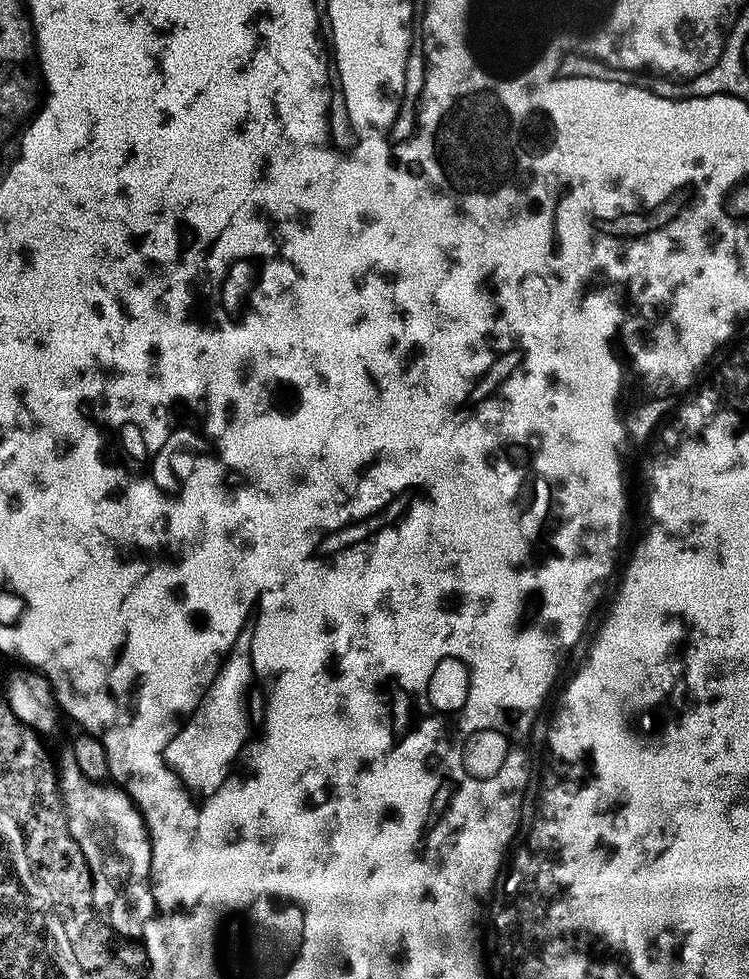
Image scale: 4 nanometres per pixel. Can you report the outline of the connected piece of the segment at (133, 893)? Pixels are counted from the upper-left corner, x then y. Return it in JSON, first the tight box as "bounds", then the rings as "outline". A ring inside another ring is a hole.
{"bounds":[58,758,158,938],"outline":[[[71,758],[65,759],[64,765],[59,765],[58,768],[58,783],[60,786],[60,800],[64,803],[64,815],[68,817],[68,829],[73,838],[78,842],[78,846],[82,850],[82,854],[88,863],[88,869],[92,871],[92,900],[96,903],[97,909],[106,917],[109,924],[112,925],[112,930],[122,938],[140,938],[144,931],[148,928],[148,923],[153,919],[157,919],[158,913],[156,911],[156,899],[152,893],[152,842],[148,838],[148,827],[144,825],[144,819],[140,817],[140,812],[136,809],[128,793],[119,786],[111,786],[112,788],[104,788],[101,781],[91,780],[82,772],[78,770],[78,766]]]}

